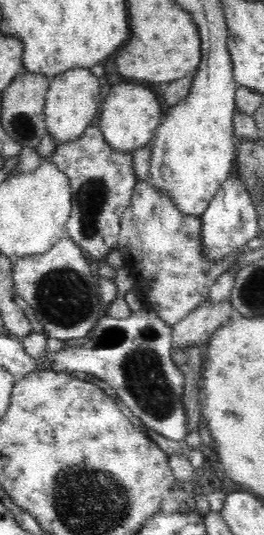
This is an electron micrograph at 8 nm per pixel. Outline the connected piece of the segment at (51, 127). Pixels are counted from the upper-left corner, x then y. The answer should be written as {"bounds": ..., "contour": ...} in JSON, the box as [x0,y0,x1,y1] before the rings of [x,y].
{"bounds":[45,68,103,146],"contour":[[[72,68],[50,80],[45,99],[45,123],[55,146],[76,140],[92,124],[101,104],[100,86],[103,80],[96,77],[90,68]]]}

